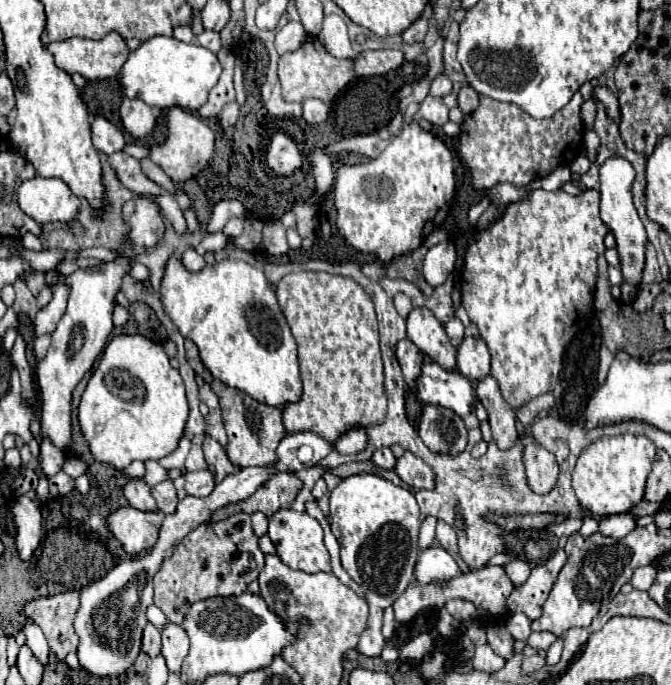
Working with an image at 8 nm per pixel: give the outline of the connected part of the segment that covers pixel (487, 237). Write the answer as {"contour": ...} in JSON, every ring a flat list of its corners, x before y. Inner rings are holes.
{"contour":[[536,190,530,200,510,204,502,218,482,230,478,240,466,250,462,306,478,326,480,336,490,350,490,374,498,380,502,396,512,408,520,408,532,398,554,390,560,380,566,346,592,316,598,278,596,258,606,250,602,240,608,234,608,228,604,228,604,222,600,220,598,198,600,194,596,190,584,190,580,196,570,196,564,190]]}

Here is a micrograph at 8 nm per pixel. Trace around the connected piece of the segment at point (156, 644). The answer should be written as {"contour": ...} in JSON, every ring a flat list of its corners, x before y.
{"contour":[[146,624,144,626,144,634,142,634,142,652,146,652,150,658,156,658,160,654,160,630,154,624]]}

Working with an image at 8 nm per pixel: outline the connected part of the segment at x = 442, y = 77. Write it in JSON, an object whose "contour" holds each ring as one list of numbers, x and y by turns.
{"contour":[[442,72,438,74,434,80,432,80,432,86,430,86,430,94,432,96,444,96,452,90,452,80]]}

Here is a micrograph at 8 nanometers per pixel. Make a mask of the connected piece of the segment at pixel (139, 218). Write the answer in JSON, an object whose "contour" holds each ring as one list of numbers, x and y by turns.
{"contour":[[140,196,136,200,126,202,124,214,132,224,130,240,134,242,136,252,144,252,158,242,164,230,164,216,148,196]]}

